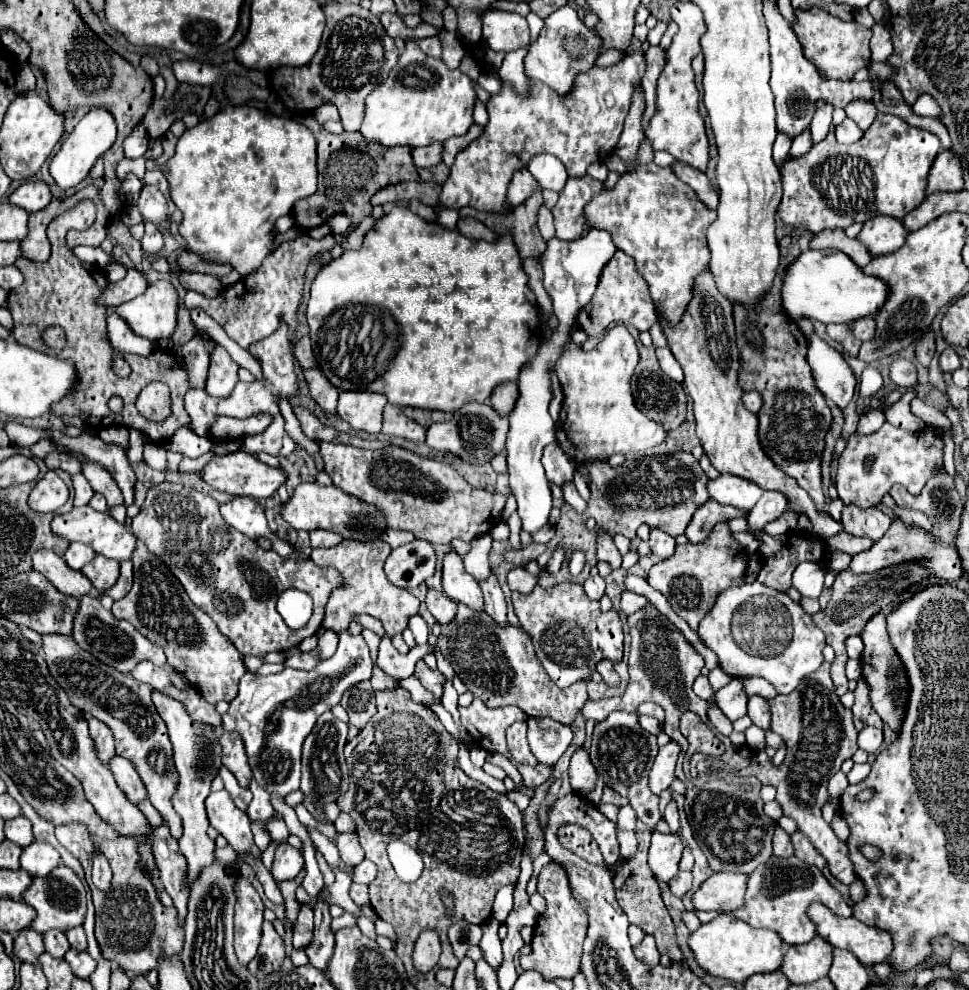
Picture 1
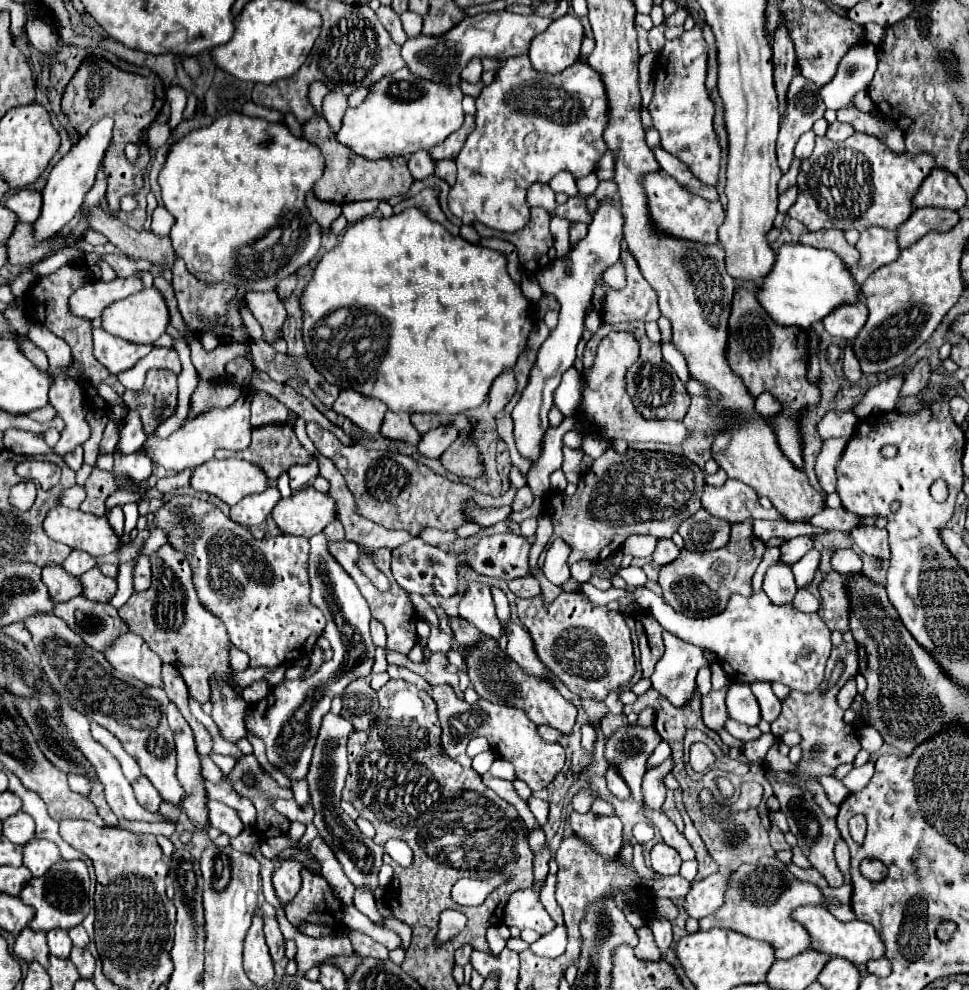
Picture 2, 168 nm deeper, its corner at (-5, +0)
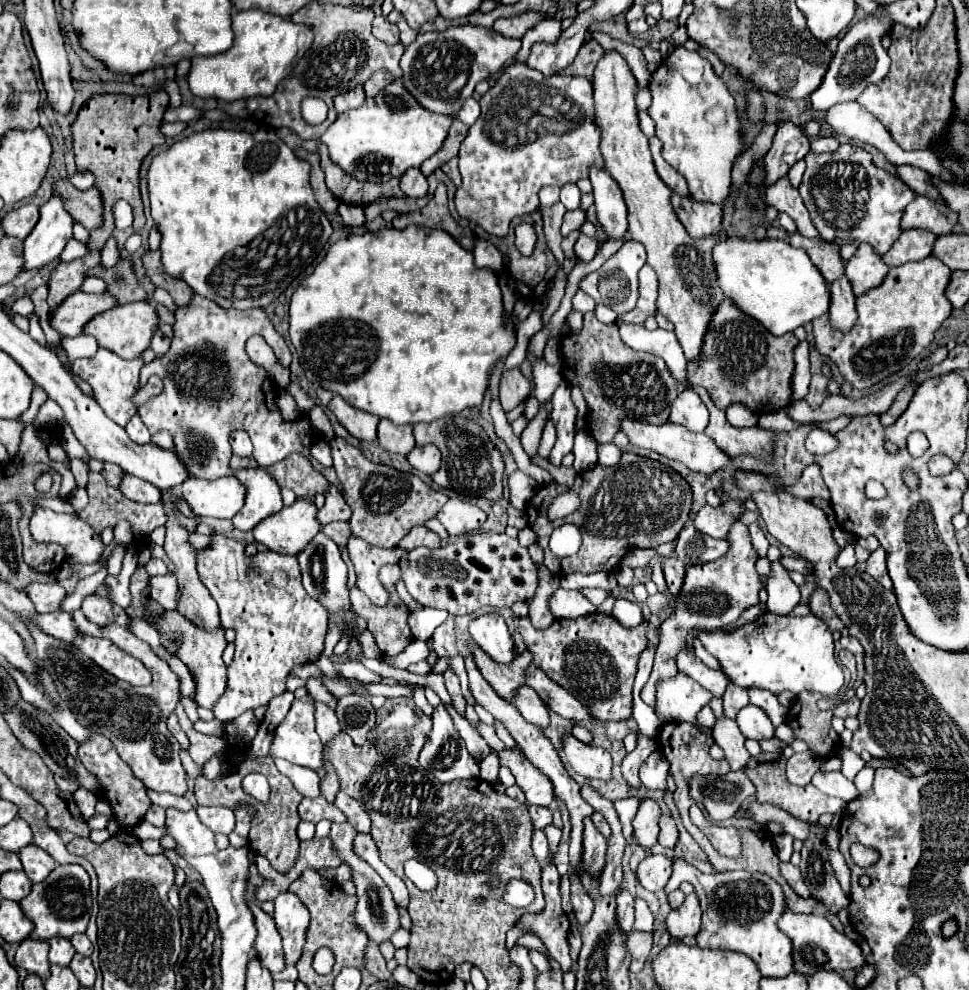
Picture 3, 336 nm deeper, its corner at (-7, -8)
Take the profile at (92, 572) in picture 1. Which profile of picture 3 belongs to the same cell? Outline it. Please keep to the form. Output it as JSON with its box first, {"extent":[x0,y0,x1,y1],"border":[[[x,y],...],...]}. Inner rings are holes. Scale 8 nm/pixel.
{"extent":[81,594,115,626],"border":[[[95,594],[87,596],[83,600],[83,606],[81,606],[85,618],[97,626],[109,626],[115,622],[115,616],[113,616],[113,610],[111,610],[111,602],[105,600],[105,598],[99,598]]]}

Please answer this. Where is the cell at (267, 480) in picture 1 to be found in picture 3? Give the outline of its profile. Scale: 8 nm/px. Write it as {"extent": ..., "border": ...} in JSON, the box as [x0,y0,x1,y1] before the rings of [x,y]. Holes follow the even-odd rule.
{"extent":[181,476,245,518],"border":[[[233,476],[217,480],[187,478],[181,484],[181,498],[195,516],[233,518],[245,502],[245,488]]]}

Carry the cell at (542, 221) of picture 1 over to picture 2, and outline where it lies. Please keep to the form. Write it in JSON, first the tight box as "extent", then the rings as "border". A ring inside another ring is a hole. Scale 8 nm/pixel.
{"extent":[551,216,571,256],"border":[[[559,216],[551,218],[551,234],[553,234],[557,256],[565,256],[571,248],[571,244],[569,244],[569,224],[571,222],[565,220],[565,218],[559,218]]]}

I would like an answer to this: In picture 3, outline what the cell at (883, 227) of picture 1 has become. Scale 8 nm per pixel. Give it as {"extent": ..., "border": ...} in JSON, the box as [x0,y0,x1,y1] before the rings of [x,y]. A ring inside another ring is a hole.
{"extent":[845,244,889,296],"border":[[[861,244],[857,252],[851,256],[851,260],[845,264],[845,274],[853,286],[855,296],[861,296],[867,290],[879,286],[887,272],[889,268],[881,260],[881,256],[873,252],[869,244]]]}

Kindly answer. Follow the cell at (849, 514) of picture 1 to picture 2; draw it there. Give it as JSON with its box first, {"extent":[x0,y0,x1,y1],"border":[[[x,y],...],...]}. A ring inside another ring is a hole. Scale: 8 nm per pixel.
{"extent":[851,524,889,558],"border":[[[859,524],[851,530],[851,536],[855,540],[855,544],[871,556],[877,558],[889,558],[889,542],[887,542],[887,530],[885,528],[877,528],[877,526],[865,526]]]}

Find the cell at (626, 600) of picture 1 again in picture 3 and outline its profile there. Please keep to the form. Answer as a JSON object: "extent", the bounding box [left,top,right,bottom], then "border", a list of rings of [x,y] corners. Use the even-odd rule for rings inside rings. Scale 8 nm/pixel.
{"extent":[699,612,843,696],"border":[[[763,612],[755,622],[725,634],[703,632],[699,634],[705,650],[719,660],[725,676],[741,688],[765,688],[773,694],[803,690],[835,696],[843,686],[843,672],[833,656],[831,630],[817,616],[775,616]]]}

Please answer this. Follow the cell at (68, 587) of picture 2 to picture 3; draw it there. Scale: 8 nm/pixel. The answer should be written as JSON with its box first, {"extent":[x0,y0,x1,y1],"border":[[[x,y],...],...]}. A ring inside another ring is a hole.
{"extent":[25,582,65,612],"border":[[[53,582],[53,584],[29,584],[25,588],[29,600],[35,604],[37,612],[55,612],[61,606],[61,600],[65,598],[65,590]]]}

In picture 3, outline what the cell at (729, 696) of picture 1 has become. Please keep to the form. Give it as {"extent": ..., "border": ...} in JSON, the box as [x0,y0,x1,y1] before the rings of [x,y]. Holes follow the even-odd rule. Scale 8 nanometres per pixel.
{"extent":[737,704,775,742],"border":[[[753,704],[745,706],[737,714],[737,724],[739,724],[741,734],[745,738],[751,738],[751,740],[757,740],[757,742],[759,740],[769,740],[769,738],[775,736],[775,726],[771,724],[769,716]]]}

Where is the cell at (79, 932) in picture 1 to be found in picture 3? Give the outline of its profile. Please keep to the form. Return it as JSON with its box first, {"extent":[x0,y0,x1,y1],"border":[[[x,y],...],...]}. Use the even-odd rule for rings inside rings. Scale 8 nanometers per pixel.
{"extent":[71,934,93,956],"border":[[[75,934],[75,936],[71,938],[71,944],[73,944],[73,948],[75,948],[79,954],[83,954],[83,956],[91,956],[91,952],[93,952],[93,944],[89,942],[87,934]]]}

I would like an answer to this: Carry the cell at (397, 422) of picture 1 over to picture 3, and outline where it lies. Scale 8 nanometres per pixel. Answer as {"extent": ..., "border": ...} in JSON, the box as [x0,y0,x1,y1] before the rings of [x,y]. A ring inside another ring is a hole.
{"extent":[377,418,415,454],"border":[[[385,418],[377,426],[377,440],[383,450],[397,454],[409,454],[415,448],[413,426],[395,426]]]}

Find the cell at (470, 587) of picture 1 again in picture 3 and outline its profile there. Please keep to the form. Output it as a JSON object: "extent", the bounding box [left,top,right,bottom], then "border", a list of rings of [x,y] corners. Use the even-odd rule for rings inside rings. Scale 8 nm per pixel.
{"extent":[469,612,517,664],"border":[[[491,612],[491,614],[485,614],[477,620],[473,620],[469,624],[469,632],[471,632],[471,638],[475,640],[475,644],[485,654],[489,654],[495,662],[507,664],[507,662],[515,660],[515,654],[517,654],[515,642],[507,630],[505,620],[497,612]]]}

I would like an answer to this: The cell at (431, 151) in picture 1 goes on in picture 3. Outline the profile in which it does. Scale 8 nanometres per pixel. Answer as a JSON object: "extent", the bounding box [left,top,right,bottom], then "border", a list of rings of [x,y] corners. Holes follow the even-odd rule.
{"extent":[399,168,427,198],"border":[[[409,168],[401,178],[399,178],[399,186],[403,190],[405,196],[409,198],[423,198],[427,196],[427,178],[421,174],[419,168]]]}

